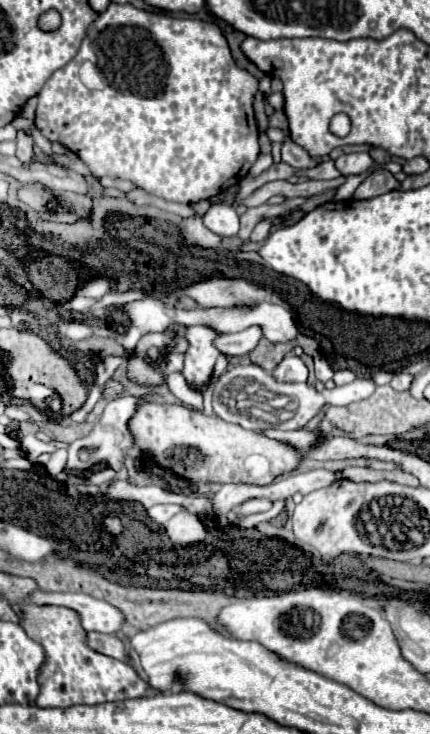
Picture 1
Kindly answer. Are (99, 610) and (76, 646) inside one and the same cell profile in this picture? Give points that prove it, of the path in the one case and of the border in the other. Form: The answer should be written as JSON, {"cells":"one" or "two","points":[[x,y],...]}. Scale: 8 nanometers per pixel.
{"cells":"two","points":[[27,601],[35,602],[37,605],[67,606],[71,609],[74,609],[75,611],[78,611],[79,615],[82,617],[83,627],[88,632]]}

